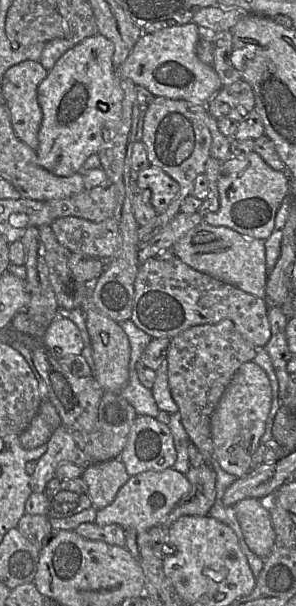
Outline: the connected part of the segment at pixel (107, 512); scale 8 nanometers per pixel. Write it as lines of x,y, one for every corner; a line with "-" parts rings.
172,467
163,471
145,471
130,476
119,489
114,501
97,511
95,523
100,526
118,524
124,529
149,530
154,526
163,525
164,520
189,490
190,482
186,475

